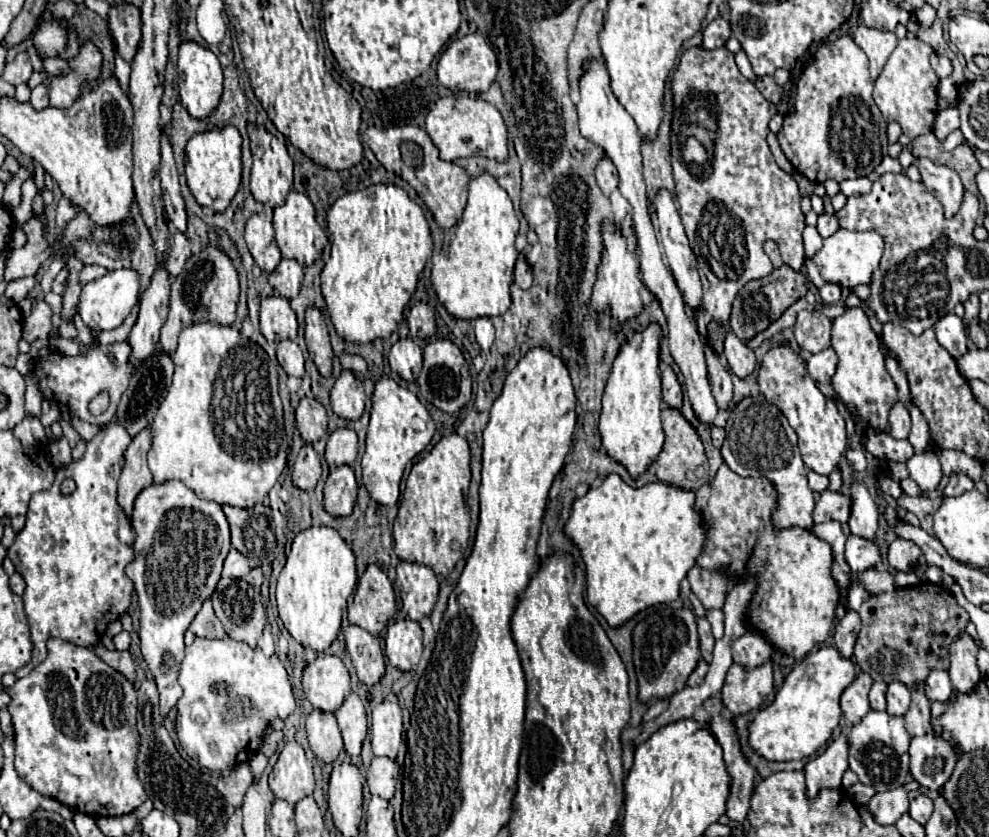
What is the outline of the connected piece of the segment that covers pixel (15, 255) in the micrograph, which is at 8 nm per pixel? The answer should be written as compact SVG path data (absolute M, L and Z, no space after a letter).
M31 218L25 226L23 232L27 234L29 242L21 248L21 250L13 250L9 260L7 260L7 268L5 268L5 282L15 280L15 278L25 278L25 276L33 276L39 266L49 258L55 256L55 248L51 248L47 244L47 240L41 234L41 222Z

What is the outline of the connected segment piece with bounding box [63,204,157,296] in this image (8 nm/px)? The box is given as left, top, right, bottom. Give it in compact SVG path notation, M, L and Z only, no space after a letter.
M137 204L133 208L133 222L121 224L115 228L99 228L97 224L91 224L85 212L79 212L65 228L63 246L67 244L75 244L75 252L79 252L79 258L83 260L83 264L99 264L99 266L105 266L107 270L117 270L117 268L135 270L139 274L139 296L143 296L143 292L149 288L151 278L157 270L153 240L141 220Z

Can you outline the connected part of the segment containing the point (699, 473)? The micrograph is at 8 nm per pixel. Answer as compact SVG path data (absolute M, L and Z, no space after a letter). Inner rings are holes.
M665 408L661 412L663 418L663 430L665 430L665 446L655 462L655 476L663 484L679 486L683 490L699 490L703 484L709 482L709 464L703 452L703 444L697 436L697 432L691 428L691 424L681 416L679 410Z

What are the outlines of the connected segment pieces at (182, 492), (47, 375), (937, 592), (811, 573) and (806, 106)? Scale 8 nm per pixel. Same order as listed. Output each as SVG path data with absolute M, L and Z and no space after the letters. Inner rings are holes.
M167 480L143 488L135 498L131 520L137 538L133 544L135 562L127 566L127 574L131 576L139 596L141 654L157 682L161 720L165 720L169 710L183 696L177 682L185 648L183 634L221 578L223 560L231 548L229 524L219 504L201 500L179 480Z
M127 342L109 344L109 346L101 344L99 348L89 348L85 356L63 356L55 352L45 360L35 362L35 374L39 380L39 388L47 400L67 404L81 420L95 424L95 426L103 426L115 418L121 394L127 390L127 384L129 384L129 376L131 376L129 344ZM107 352L113 354L113 358L109 358ZM101 392L107 392L111 402L103 414L93 416L89 412L89 402Z
M919 582L909 588L897 588L893 592L871 596L859 608L859 616L861 616L861 632L853 652L859 668L867 672L875 682L883 680L889 684L893 680L899 680L905 682L907 686L911 686L915 680L925 680L931 668L943 668L943 670L949 668L947 646L959 632L965 630L969 622L969 614L955 602L953 594L931 582Z
M723 464L711 482L711 498L705 510L705 524L707 524L707 538L705 548L697 558L701 568L709 570L723 570L727 574L749 576L759 574L759 588L749 604L747 610L747 628L763 632L763 636L781 652L793 656L797 662L805 658L813 648L825 642L835 622L835 608L839 602L839 586L831 576L833 564L833 550L831 544L817 538L813 532L805 528L791 528L777 532L771 522L773 504L775 504L775 488L769 480L763 478L741 478Z
M841 36L835 42L821 44L815 52L815 62L801 74L797 82L797 96L795 96L795 114L785 118L783 128L777 132L779 146L787 160L793 164L797 172L807 176L811 182L825 182L833 178L837 182L855 179L859 176L869 176L883 158L881 150L881 126L883 116L875 106L873 98L873 80L869 78L867 56L865 52L851 40L851 36Z

